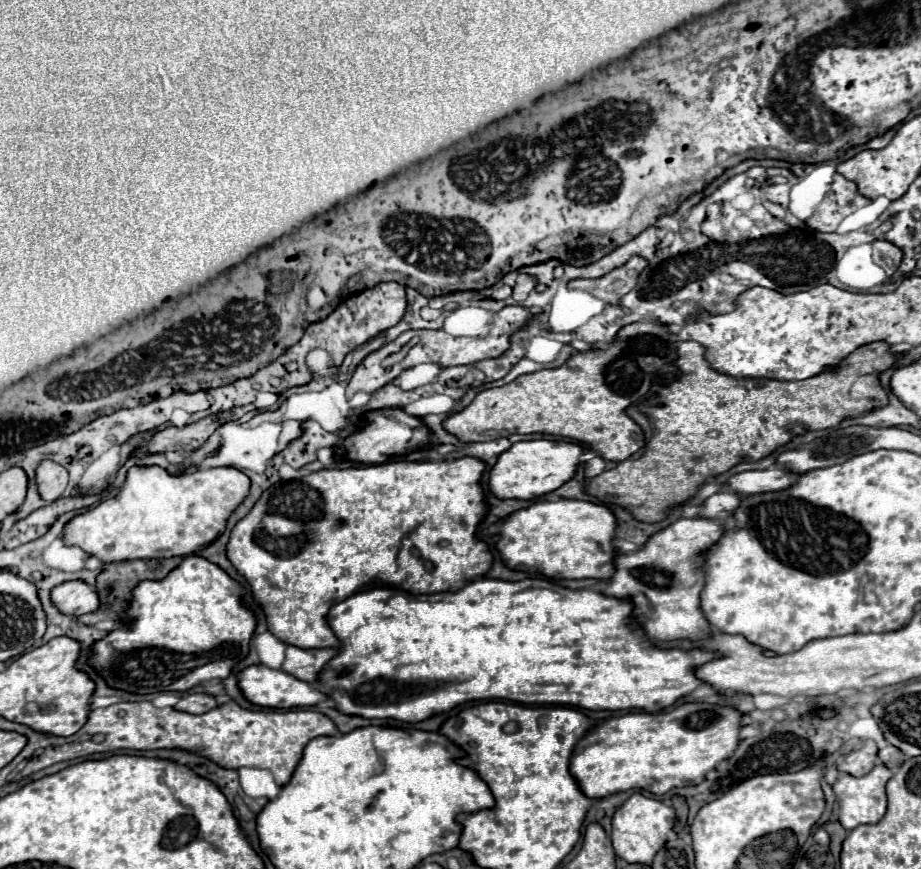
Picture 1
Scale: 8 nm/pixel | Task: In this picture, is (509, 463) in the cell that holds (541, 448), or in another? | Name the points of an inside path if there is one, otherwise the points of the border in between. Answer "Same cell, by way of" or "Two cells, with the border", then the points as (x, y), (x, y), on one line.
Same cell, by way of (528, 450), (521, 456)

